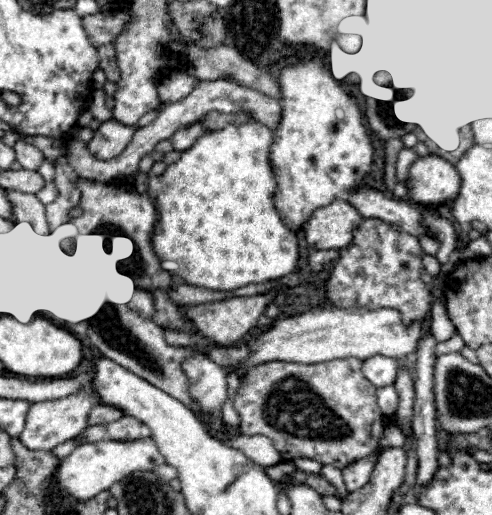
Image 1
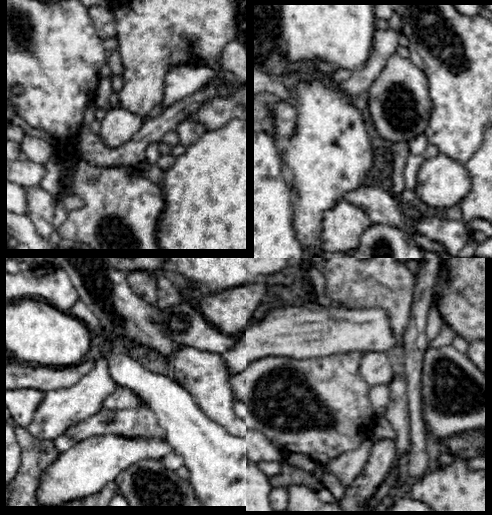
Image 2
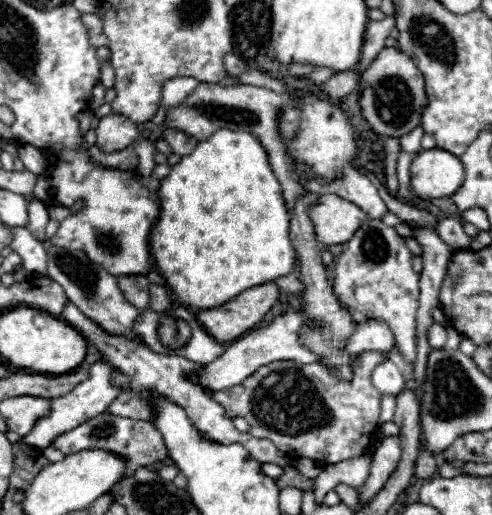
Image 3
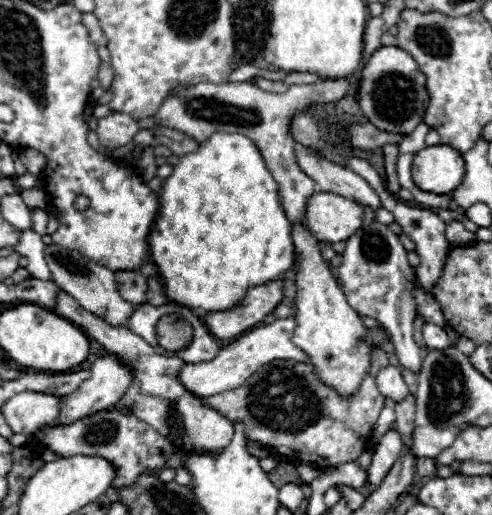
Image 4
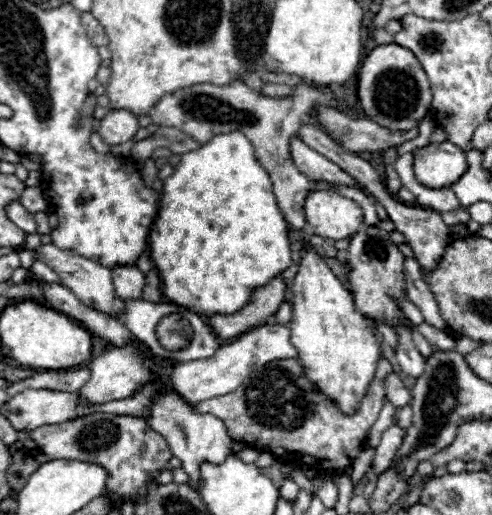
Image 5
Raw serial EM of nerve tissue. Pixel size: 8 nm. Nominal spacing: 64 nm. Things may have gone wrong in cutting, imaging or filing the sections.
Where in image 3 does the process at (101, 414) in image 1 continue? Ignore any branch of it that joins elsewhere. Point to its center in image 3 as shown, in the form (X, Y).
(167, 375)

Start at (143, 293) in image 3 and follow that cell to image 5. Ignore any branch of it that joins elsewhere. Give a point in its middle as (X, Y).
(129, 282)

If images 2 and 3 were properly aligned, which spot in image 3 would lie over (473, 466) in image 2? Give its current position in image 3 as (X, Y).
(481, 471)

